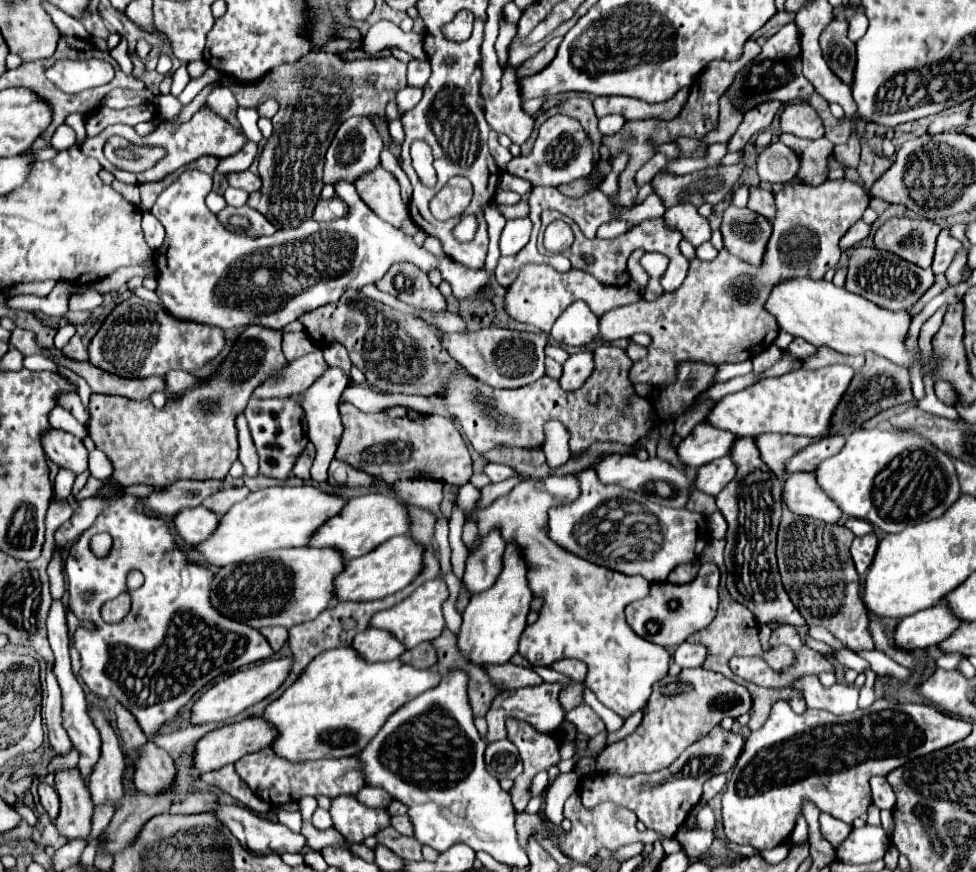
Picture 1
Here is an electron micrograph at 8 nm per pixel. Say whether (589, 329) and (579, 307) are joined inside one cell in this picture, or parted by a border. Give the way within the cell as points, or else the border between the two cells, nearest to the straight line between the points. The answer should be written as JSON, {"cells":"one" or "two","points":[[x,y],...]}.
{"cells":"one","points":[[579,320]]}

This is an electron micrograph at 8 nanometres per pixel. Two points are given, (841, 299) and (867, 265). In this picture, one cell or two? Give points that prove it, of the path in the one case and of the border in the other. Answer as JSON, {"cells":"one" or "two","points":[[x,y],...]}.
{"cells":"two","points":[[843,287],[851,293],[866,297],[879,307],[884,307],[891,311],[908,310]]}

